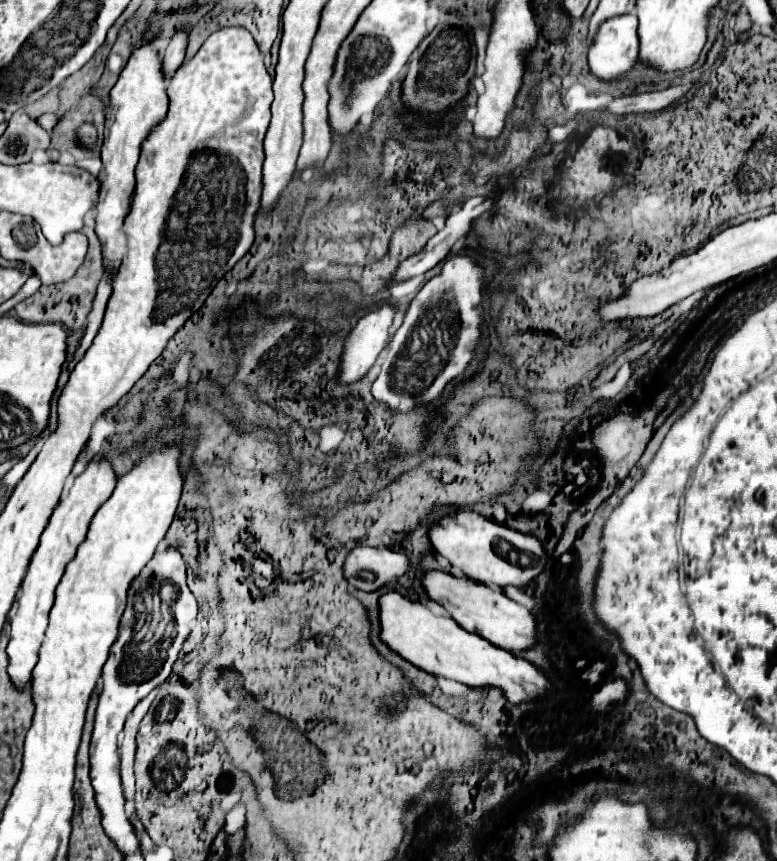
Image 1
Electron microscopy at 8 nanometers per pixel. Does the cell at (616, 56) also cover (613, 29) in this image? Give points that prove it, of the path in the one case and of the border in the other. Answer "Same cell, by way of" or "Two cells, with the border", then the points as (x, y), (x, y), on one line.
Same cell, by way of (621, 38)

